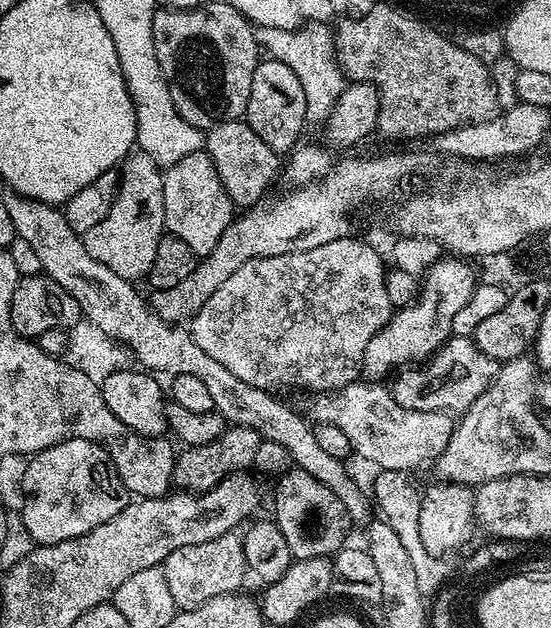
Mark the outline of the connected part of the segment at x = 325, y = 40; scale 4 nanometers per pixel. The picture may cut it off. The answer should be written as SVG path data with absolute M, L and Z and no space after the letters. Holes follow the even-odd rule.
M309 24L289 33L273 37L275 39L271 42L270 55L272 59L289 66L294 71L295 78L302 83L306 121L311 124L313 122L324 123L333 112L338 98L347 86L347 78L337 60L337 51L334 48L334 31L327 24ZM325 84L337 84L337 92L333 92L333 96L329 96L329 100L321 100L321 96L325 96Z

